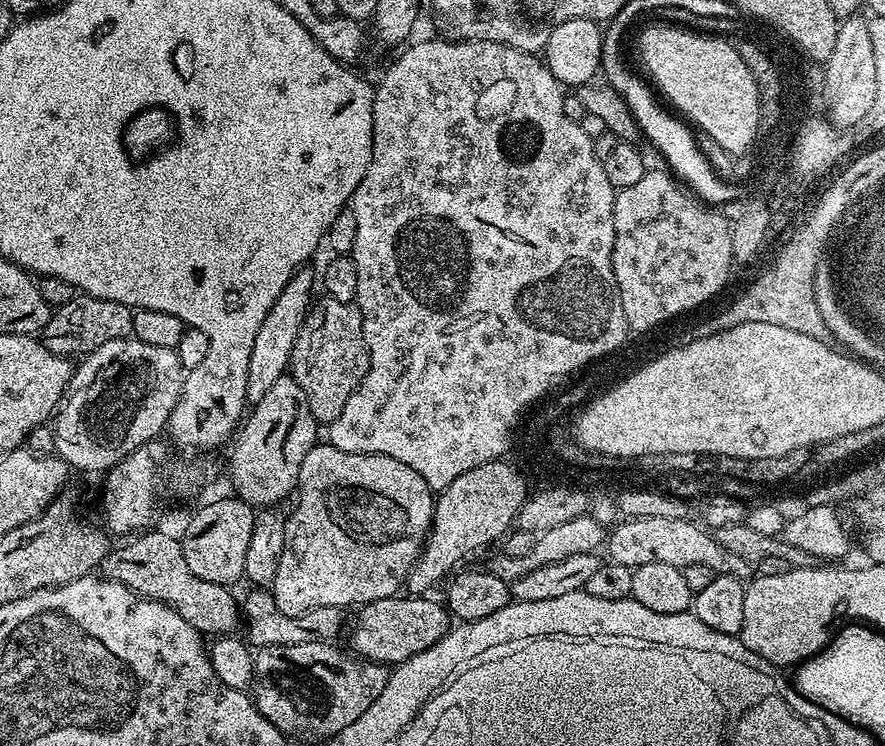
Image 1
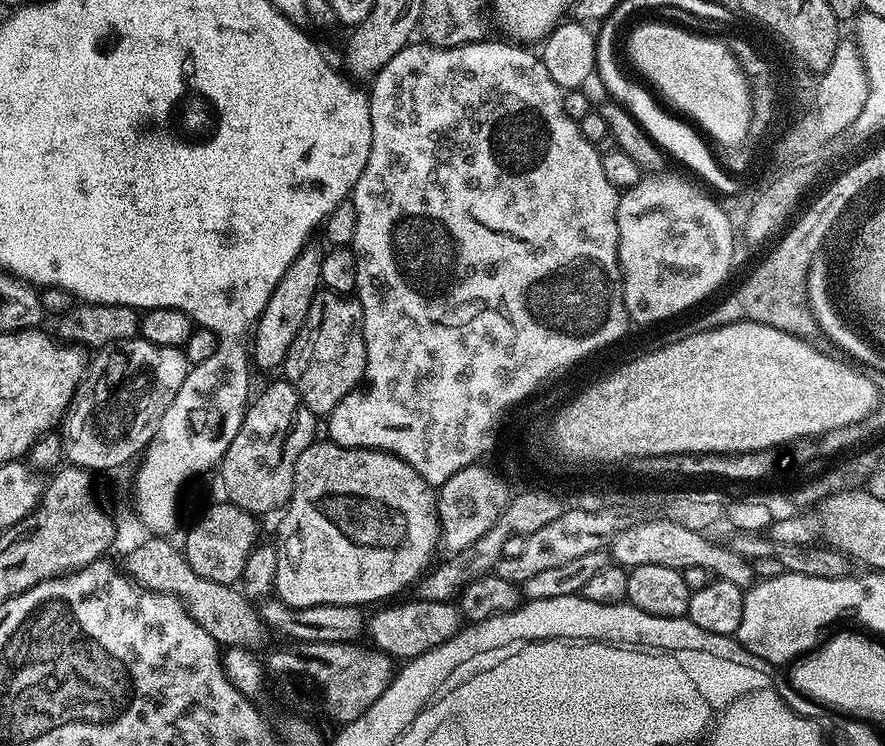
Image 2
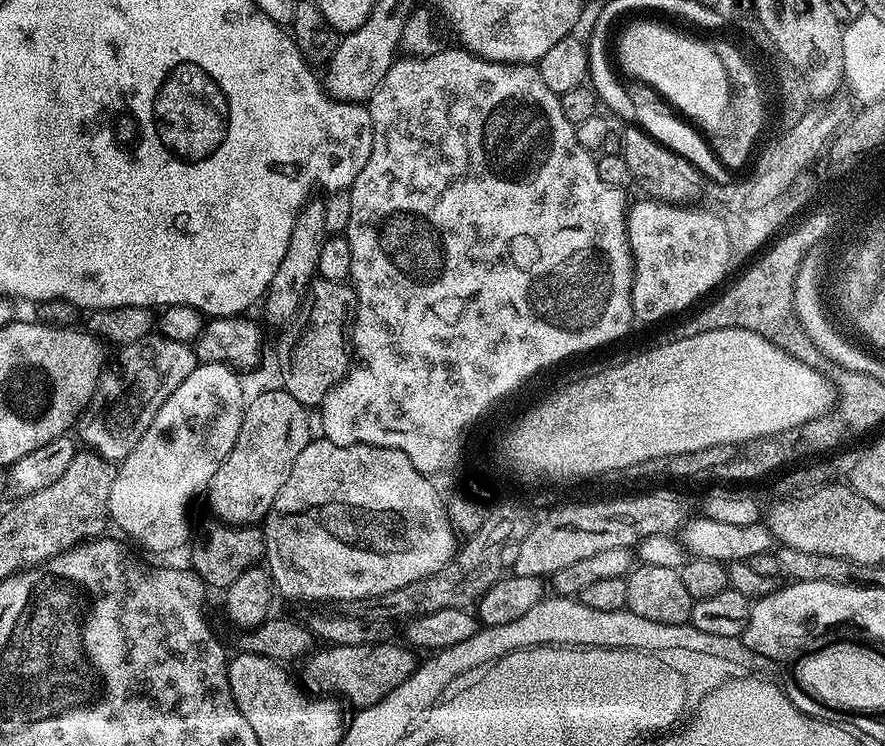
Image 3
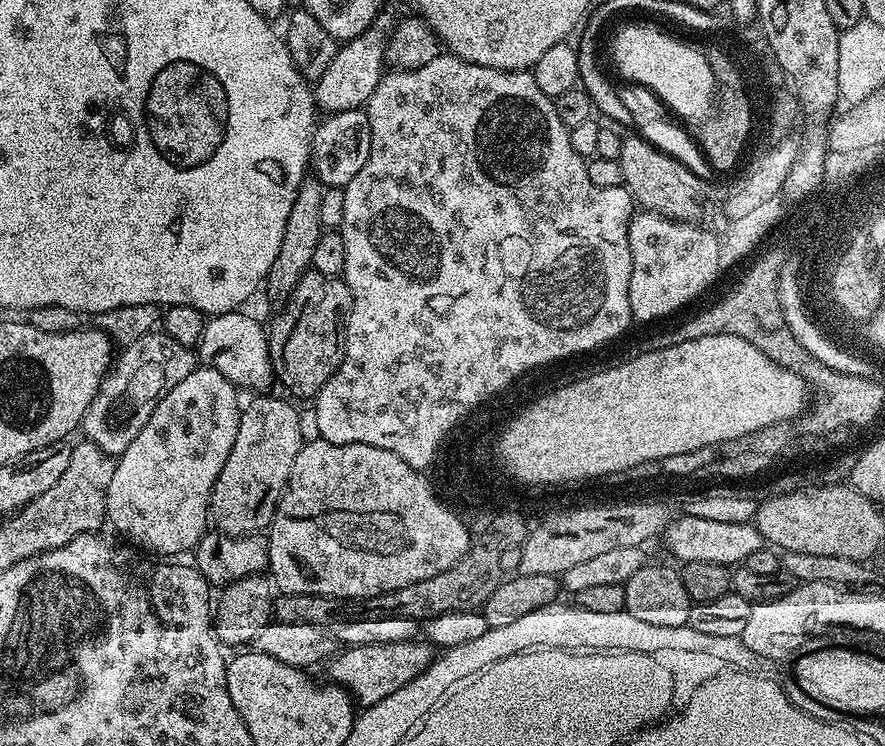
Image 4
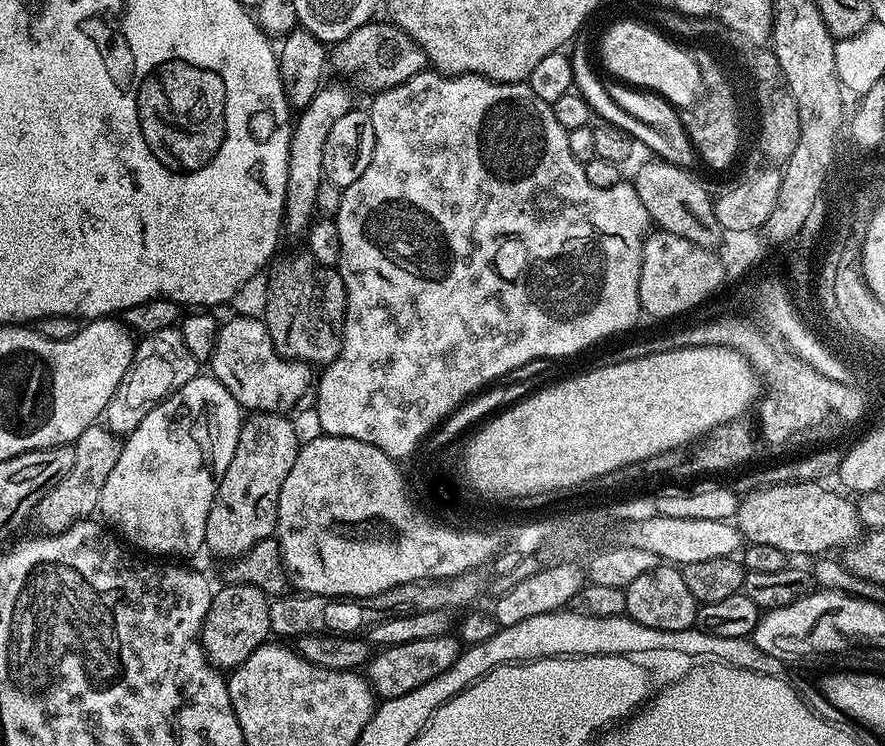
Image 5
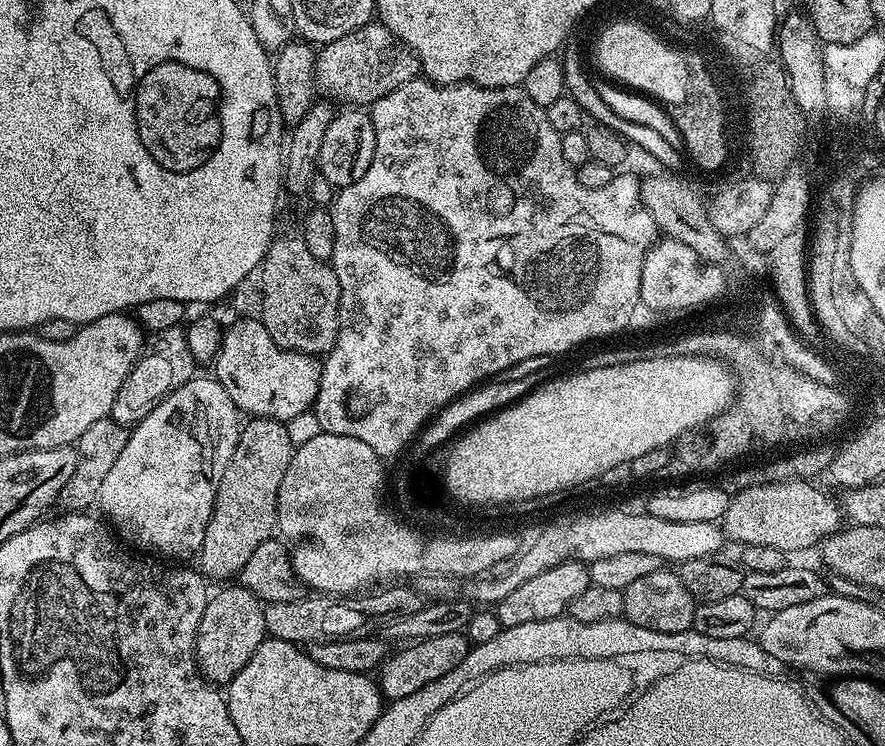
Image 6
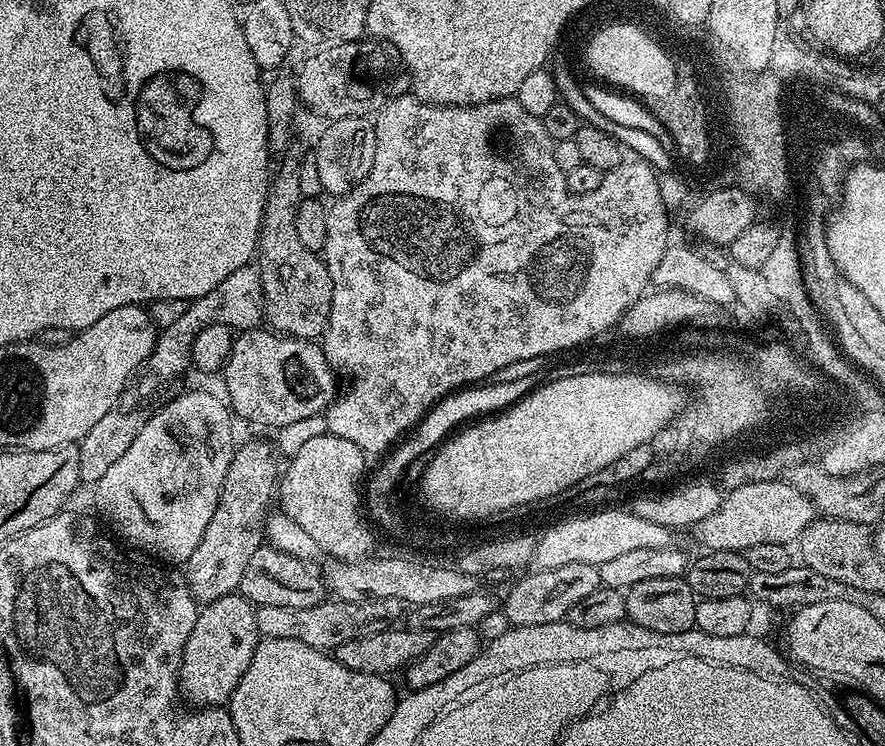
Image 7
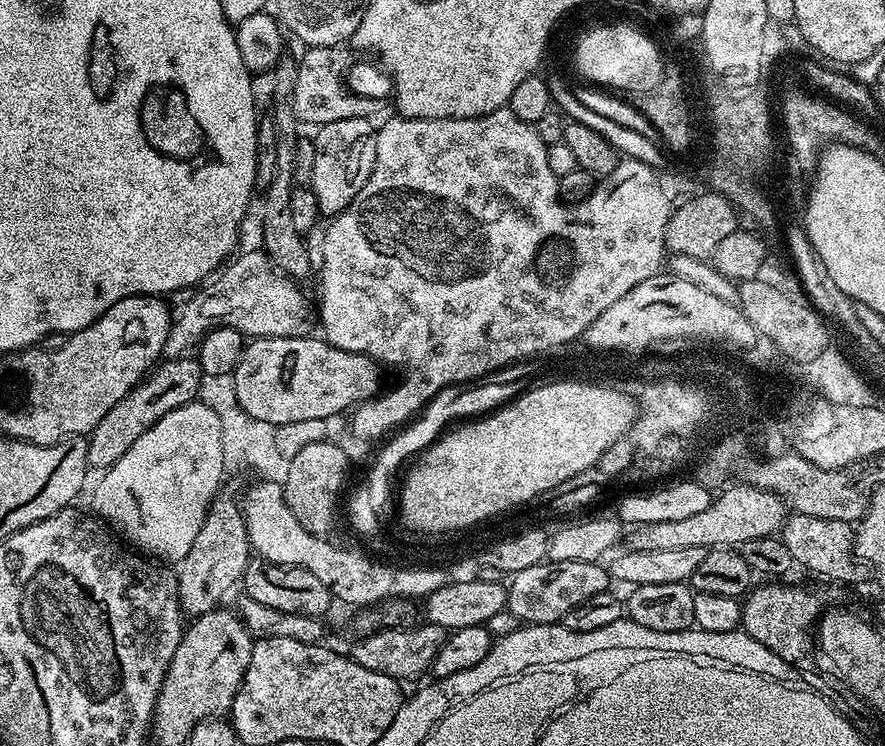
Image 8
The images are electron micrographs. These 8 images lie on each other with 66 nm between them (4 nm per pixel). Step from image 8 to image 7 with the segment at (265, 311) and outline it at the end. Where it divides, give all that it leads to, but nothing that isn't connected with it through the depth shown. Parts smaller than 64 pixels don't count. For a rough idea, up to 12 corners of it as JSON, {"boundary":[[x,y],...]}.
{"boundary":[[239,268],[186,314],[159,329],[144,384],[156,388],[192,368],[206,324],[261,327],[263,286]]}

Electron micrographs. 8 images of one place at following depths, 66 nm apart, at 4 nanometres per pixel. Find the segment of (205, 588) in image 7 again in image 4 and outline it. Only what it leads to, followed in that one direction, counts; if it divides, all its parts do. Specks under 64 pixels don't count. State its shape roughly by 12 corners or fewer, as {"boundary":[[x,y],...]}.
{"boundary":[[276,396],[245,403],[211,523],[263,533],[305,442]]}

